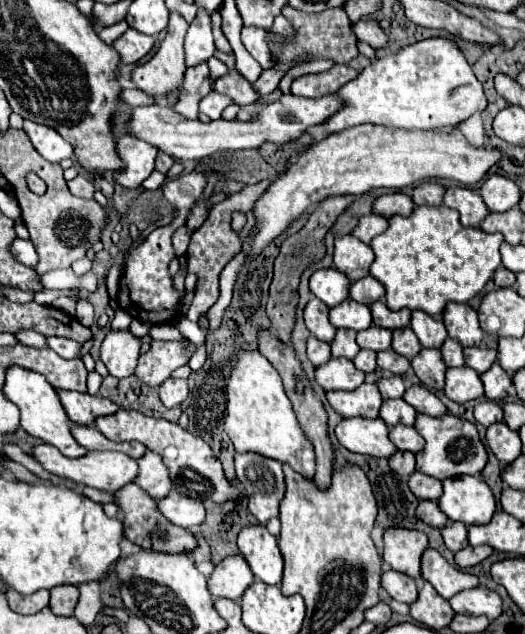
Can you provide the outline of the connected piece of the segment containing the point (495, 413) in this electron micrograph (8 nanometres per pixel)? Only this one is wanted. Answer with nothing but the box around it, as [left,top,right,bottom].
[475,401,503,427]

